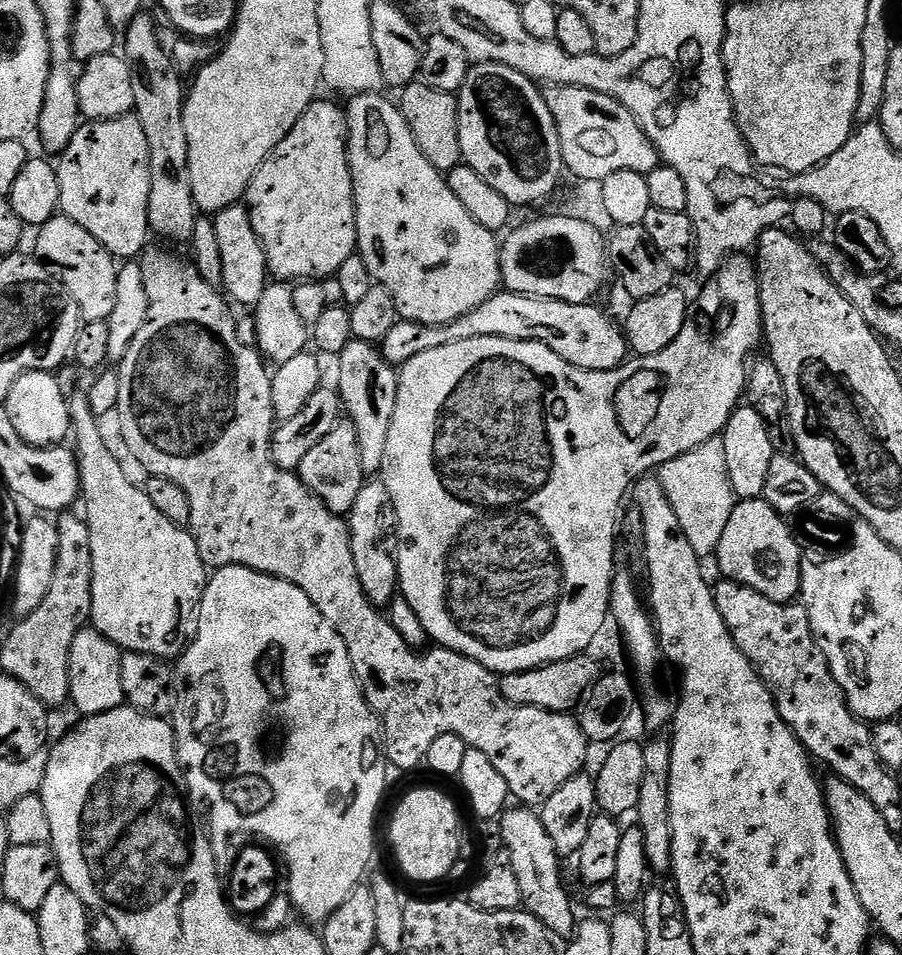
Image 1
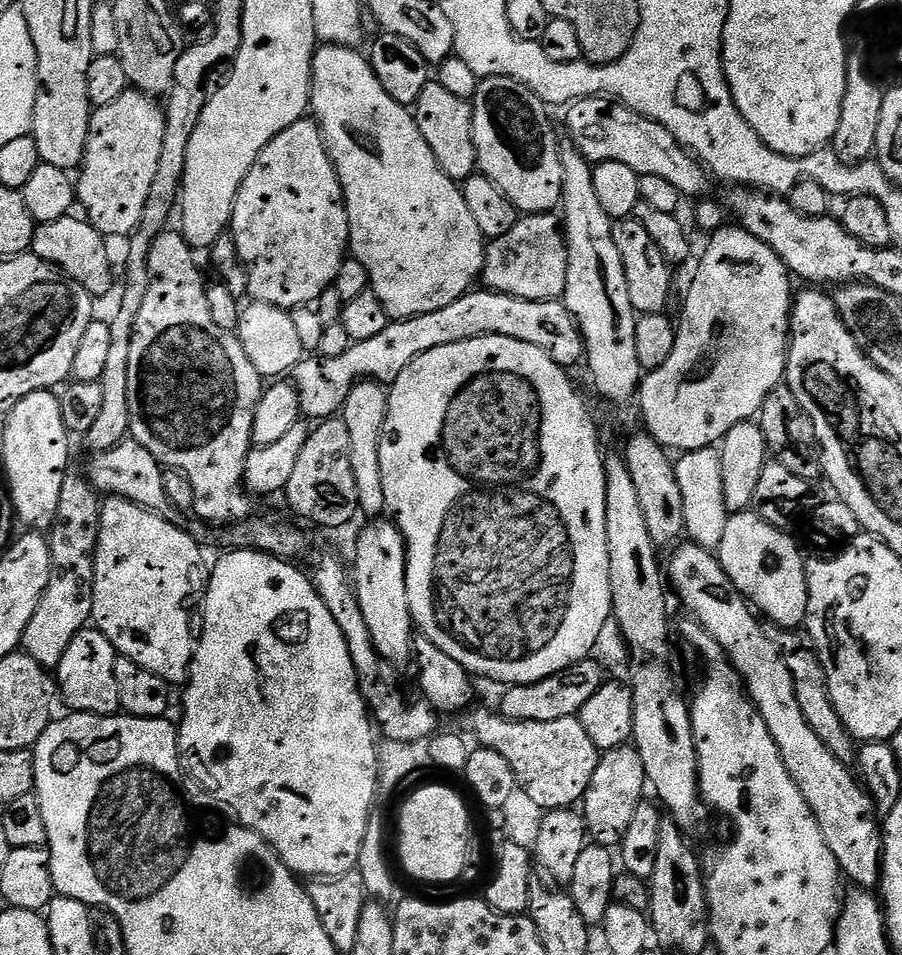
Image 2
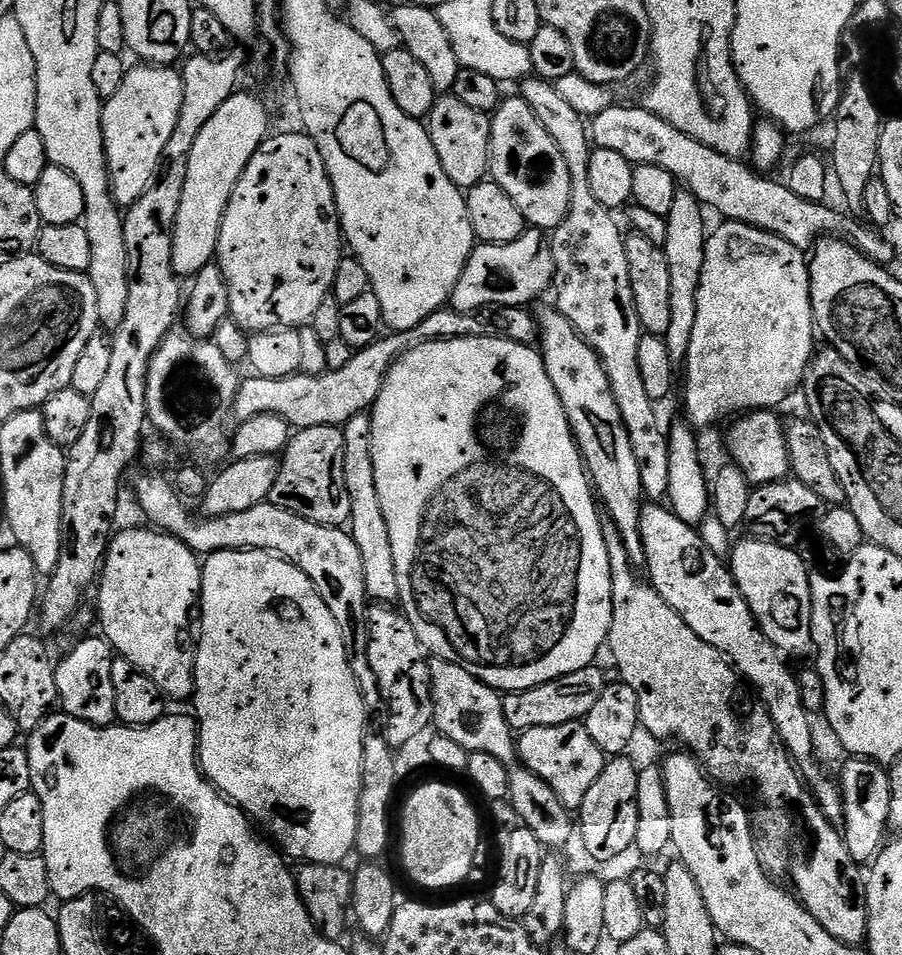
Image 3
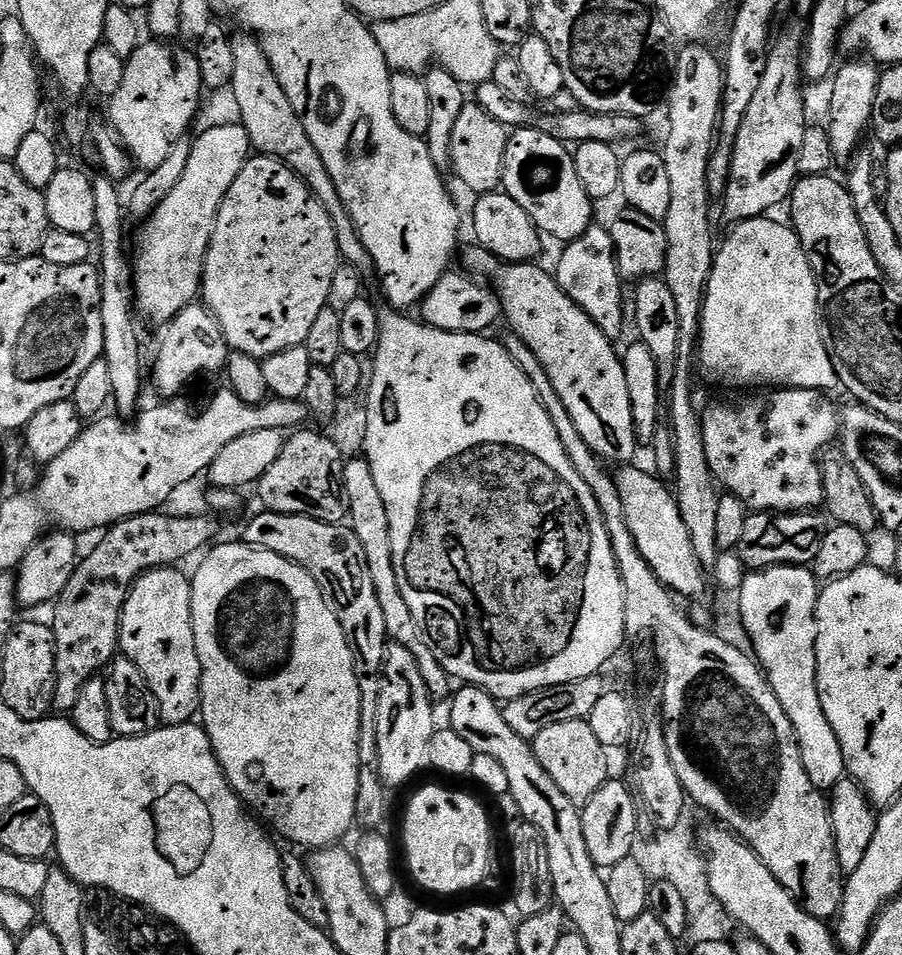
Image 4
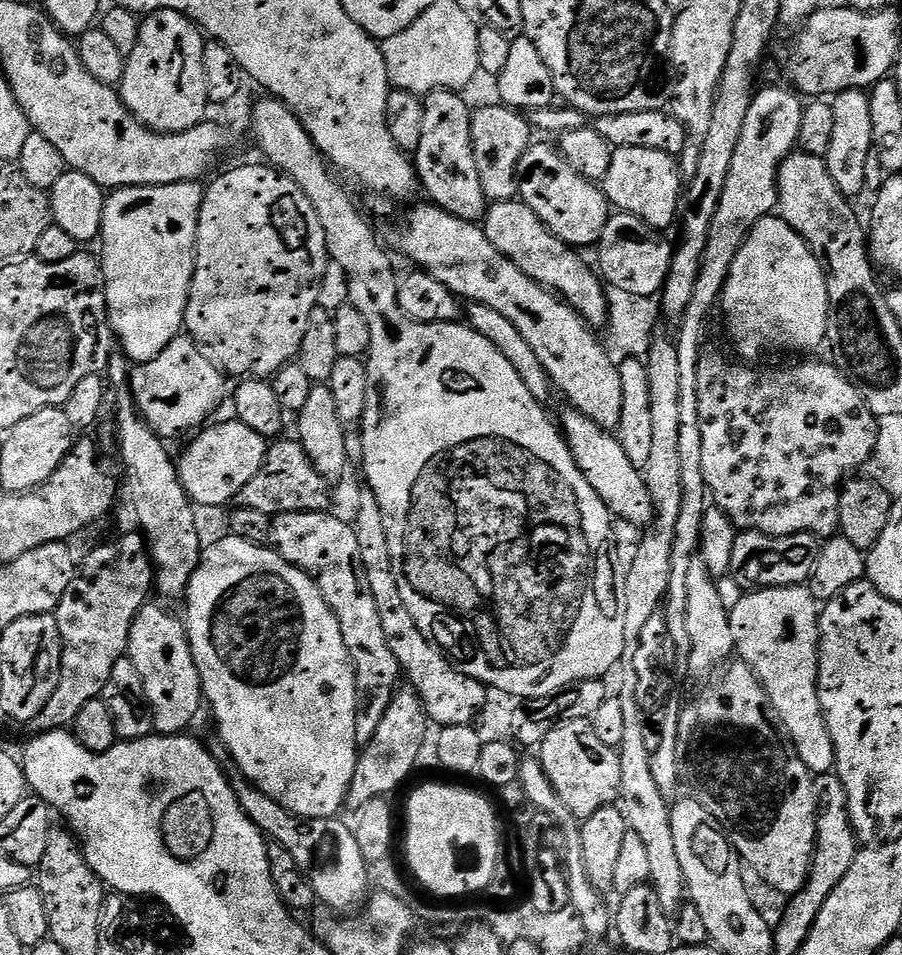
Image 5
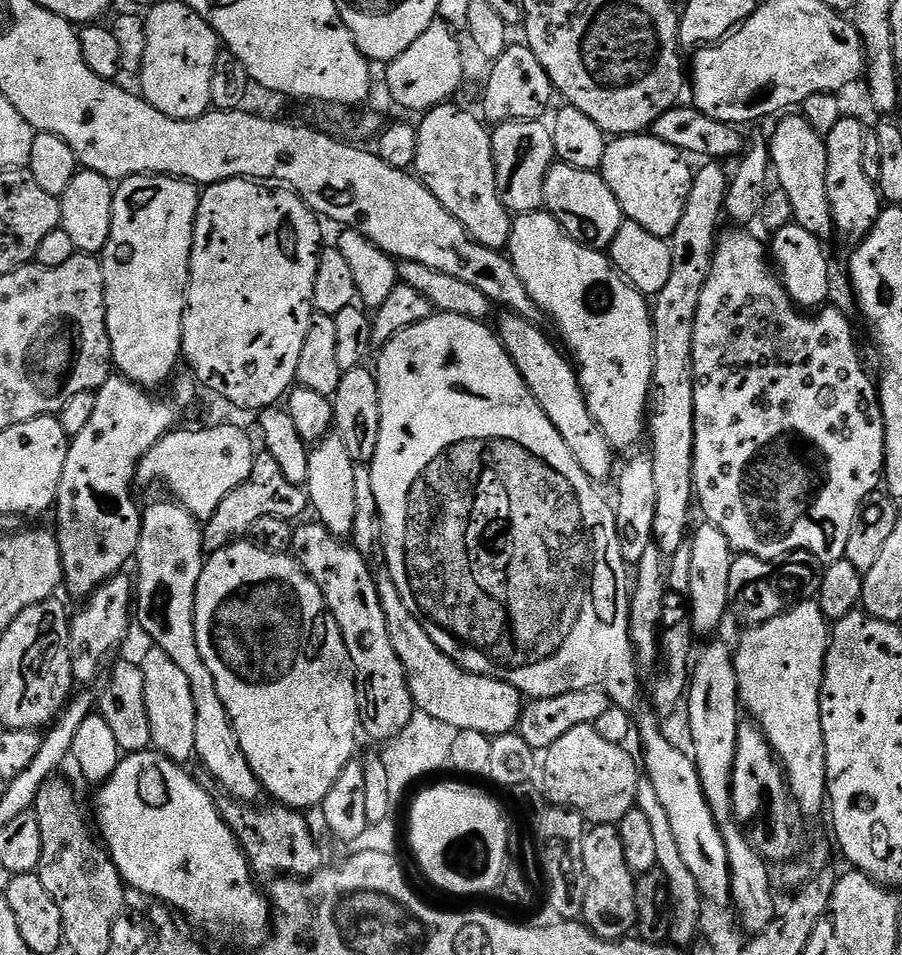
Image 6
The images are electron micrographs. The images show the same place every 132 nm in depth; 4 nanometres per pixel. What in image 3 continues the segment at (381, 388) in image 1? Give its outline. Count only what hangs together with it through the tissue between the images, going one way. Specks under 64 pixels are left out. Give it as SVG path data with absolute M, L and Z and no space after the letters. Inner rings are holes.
M365 414L350 418L342 425L344 433L344 453L342 454L342 474L346 474L346 491L350 494L350 531L358 554L362 554L362 578L366 578L369 601L378 604L395 605L400 599L398 574L394 571L394 550L390 546L390 530L386 530L386 518L382 515L382 502L378 502L378 490L374 486L374 454L372 453L372 417Z

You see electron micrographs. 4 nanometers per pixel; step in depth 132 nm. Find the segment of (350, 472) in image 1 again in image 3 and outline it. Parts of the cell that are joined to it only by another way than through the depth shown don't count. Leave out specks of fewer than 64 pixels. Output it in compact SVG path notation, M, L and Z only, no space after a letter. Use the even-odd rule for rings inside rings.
M310 426L299 429L279 457L278 478L268 500L310 522L347 525L350 521L350 494L346 491L346 474L342 474L343 453L344 433L340 428Z

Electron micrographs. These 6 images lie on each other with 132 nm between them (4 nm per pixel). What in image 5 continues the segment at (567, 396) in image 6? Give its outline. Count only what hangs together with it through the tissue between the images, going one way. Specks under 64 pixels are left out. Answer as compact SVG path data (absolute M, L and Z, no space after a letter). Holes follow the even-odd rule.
M571 406L565 409L560 420L558 416L558 427L578 470L584 472L586 482L590 482L594 494L602 498L602 502L617 521L625 520L636 528L641 527L640 529L651 524L656 511L650 502L646 482L641 469L636 468L634 462L630 462L629 456L626 455L626 450L622 450L619 439L609 429L598 426L598 422L586 418L586 414L582 414L578 409Z

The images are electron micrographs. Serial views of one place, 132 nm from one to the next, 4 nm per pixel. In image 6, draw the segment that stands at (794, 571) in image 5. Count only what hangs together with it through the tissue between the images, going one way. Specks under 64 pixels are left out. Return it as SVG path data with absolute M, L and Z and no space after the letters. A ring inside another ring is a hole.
M790 552L781 560L763 560L757 556L737 555L730 566L730 590L728 602L730 612L741 625L761 624L789 607L788 592L804 592L805 597L817 595L820 580L824 576L825 565L809 552Z

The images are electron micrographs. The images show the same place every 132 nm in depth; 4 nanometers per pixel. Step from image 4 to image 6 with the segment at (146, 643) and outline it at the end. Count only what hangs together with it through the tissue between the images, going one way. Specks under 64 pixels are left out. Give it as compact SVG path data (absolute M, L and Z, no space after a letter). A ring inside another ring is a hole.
M149 647L144 660L139 661L146 682L146 710L150 714L151 747L175 764L187 765L196 755L194 750L194 693L182 669L161 648Z

